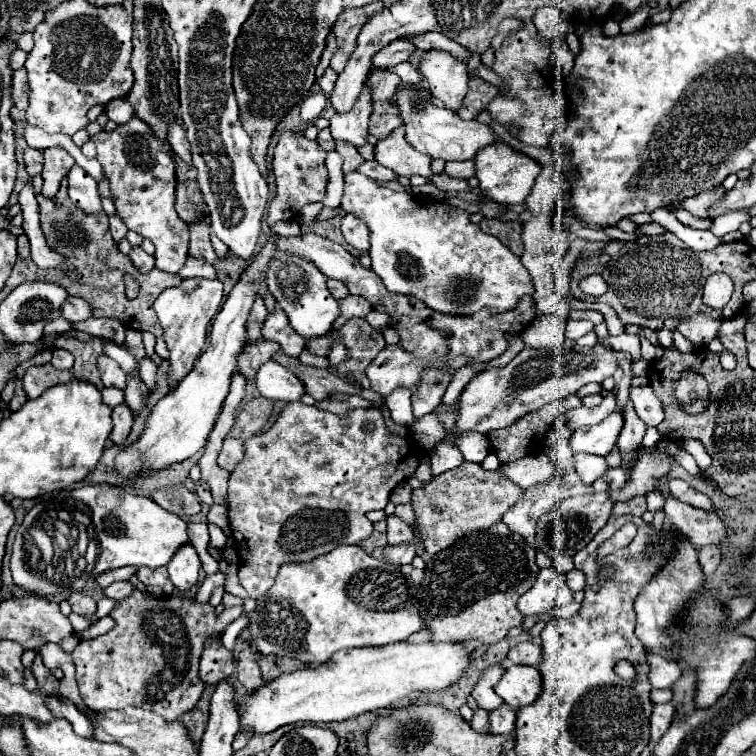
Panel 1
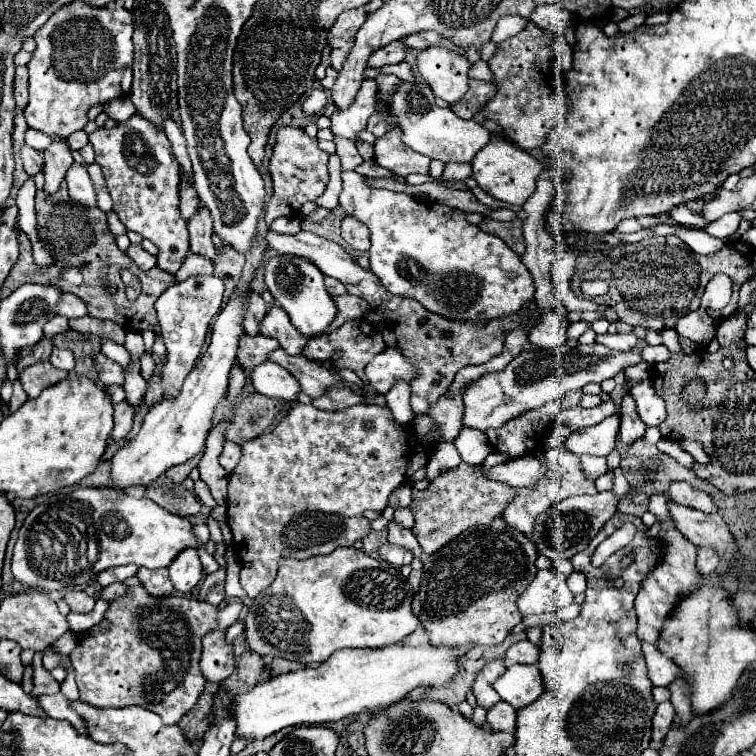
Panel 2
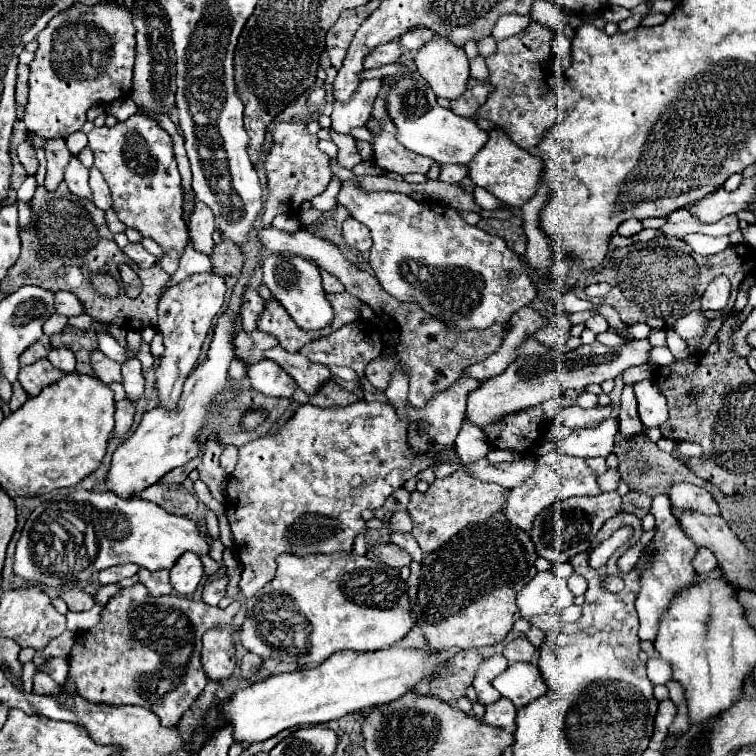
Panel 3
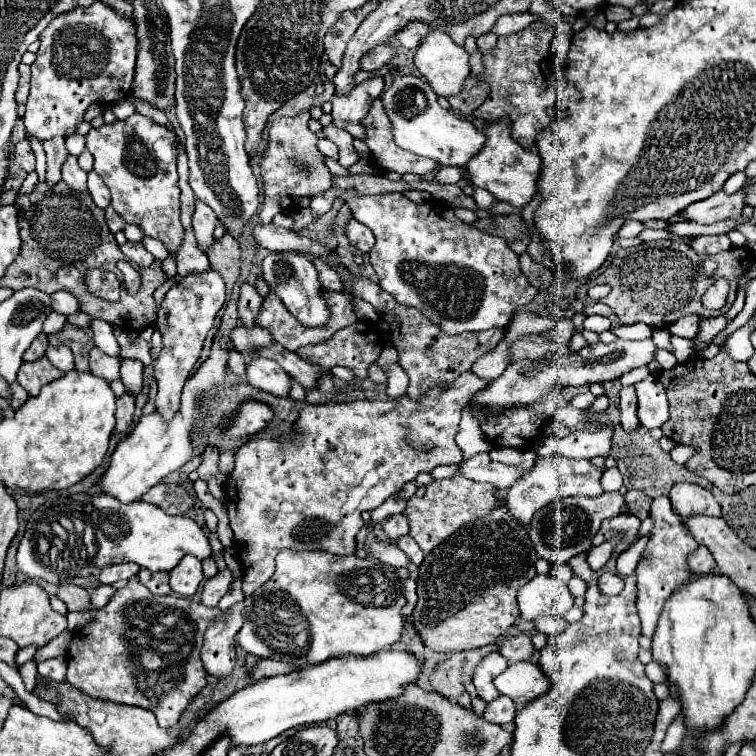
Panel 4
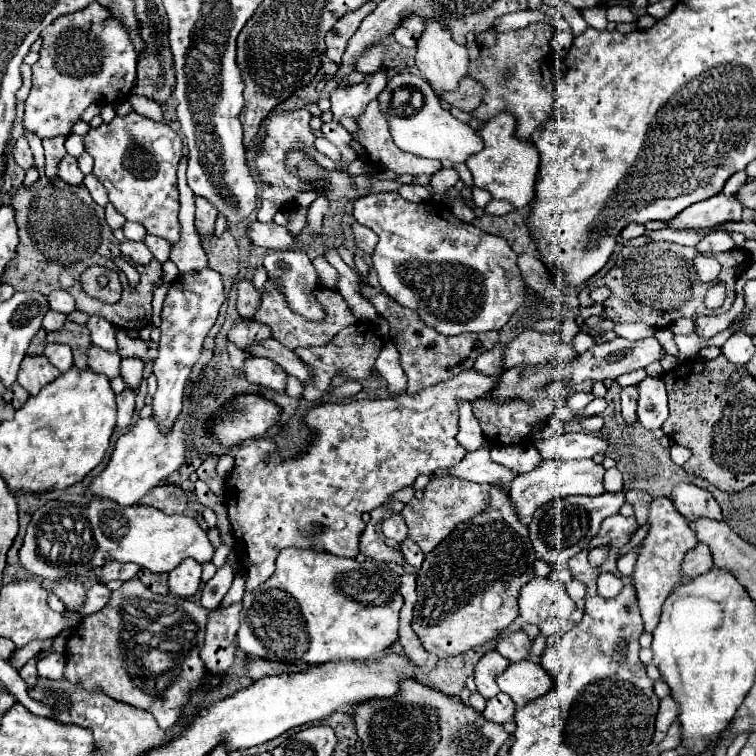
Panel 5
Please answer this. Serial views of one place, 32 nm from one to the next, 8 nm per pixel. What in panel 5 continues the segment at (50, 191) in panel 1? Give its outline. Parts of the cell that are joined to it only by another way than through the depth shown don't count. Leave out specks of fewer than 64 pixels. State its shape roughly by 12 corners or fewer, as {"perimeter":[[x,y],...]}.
{"perimeter":[[66,136],[42,140],[46,178],[58,180],[58,164],[66,156]]}

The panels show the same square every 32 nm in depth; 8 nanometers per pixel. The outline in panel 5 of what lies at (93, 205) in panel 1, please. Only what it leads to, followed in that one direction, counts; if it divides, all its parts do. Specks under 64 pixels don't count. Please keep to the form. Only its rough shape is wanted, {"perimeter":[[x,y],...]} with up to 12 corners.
{"perimeter":[[74,156],[60,162],[60,178],[70,186],[84,186]]}

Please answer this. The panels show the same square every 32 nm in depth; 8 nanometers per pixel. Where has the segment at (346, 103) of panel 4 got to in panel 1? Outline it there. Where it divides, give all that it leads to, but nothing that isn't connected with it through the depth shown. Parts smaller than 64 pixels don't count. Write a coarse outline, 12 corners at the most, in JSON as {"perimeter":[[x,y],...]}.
{"perimeter":[[368,88],[348,114],[330,118],[332,138],[356,148],[368,140]]}

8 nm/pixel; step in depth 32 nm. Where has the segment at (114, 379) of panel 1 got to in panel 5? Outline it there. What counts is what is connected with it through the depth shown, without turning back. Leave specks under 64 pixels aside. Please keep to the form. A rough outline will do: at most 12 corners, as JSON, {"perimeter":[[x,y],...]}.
{"perimeter":[[98,346],[88,350],[88,366],[96,374],[116,378],[120,354]]}

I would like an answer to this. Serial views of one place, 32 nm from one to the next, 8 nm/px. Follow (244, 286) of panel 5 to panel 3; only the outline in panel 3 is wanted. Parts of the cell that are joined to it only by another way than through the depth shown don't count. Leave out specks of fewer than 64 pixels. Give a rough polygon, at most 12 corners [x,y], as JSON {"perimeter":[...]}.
{"perimeter":[[252,288],[244,292],[242,330],[254,332],[266,302]]}

